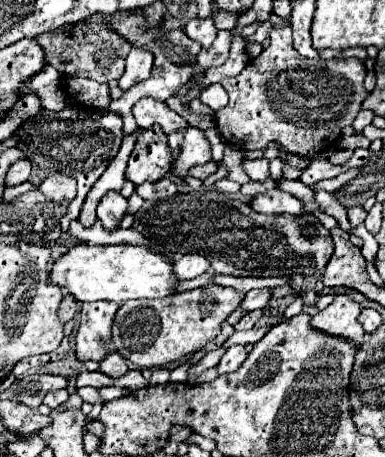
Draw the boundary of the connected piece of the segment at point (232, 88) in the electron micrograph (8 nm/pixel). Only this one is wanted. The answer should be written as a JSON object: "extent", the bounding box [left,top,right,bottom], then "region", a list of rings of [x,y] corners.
{"extent":[214,27,368,159],"region":[[[272,27],[270,45],[262,51],[260,57],[252,59],[244,71],[236,77],[226,77],[220,85],[226,89],[230,101],[228,105],[214,113],[216,127],[222,137],[240,147],[242,151],[266,149],[268,143],[280,143],[288,153],[302,159],[310,159],[320,151],[328,149],[334,141],[340,139],[342,129],[352,125],[356,119],[368,91],[364,89],[366,67],[358,59],[304,59],[292,47],[292,27]]]}

